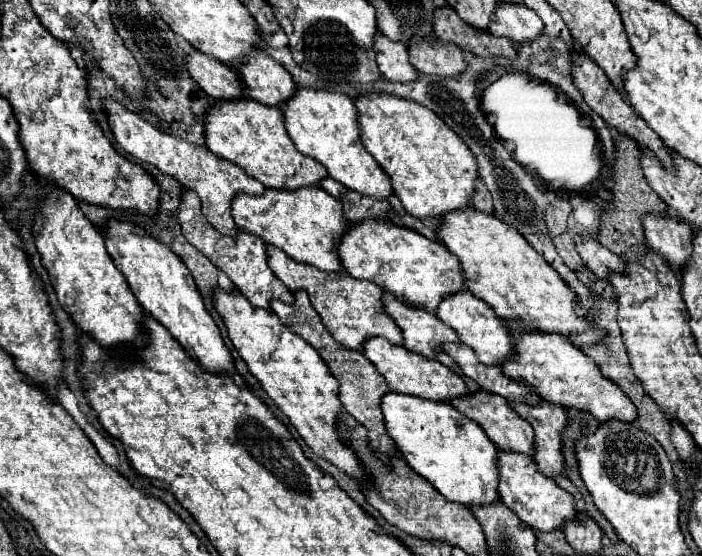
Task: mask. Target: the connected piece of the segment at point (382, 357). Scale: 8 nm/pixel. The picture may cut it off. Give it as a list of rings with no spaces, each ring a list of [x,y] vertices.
[[[386,338],[366,340],[364,356],[382,372],[392,392],[418,396],[424,400],[434,400],[434,402],[452,402],[454,398],[462,398],[464,394],[468,394],[466,382],[458,374],[454,374],[450,368],[446,368],[438,360],[428,360],[414,352],[408,352],[404,346],[394,346]]]

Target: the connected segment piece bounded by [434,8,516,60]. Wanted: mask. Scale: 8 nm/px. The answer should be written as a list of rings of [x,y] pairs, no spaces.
[[[440,8],[434,12],[434,32],[438,40],[452,42],[462,50],[468,50],[472,56],[516,60],[516,48],[512,42],[468,26],[452,8]]]

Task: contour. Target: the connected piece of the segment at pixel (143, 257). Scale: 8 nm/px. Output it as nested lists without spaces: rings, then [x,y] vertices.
[[[110,220],[104,228],[104,238],[108,254],[112,256],[116,268],[124,274],[140,306],[148,314],[152,314],[206,372],[234,376],[234,358],[222,340],[220,328],[206,310],[206,304],[200,296],[200,290],[196,290],[192,274],[180,262],[180,258],[166,244],[160,244],[152,236],[130,234],[128,222]]]

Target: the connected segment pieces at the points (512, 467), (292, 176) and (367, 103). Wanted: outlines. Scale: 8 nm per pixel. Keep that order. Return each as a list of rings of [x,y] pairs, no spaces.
[[[498,452],[498,466],[500,466],[500,498],[512,512],[516,512],[516,516],[528,528],[538,532],[554,532],[562,530],[566,522],[578,518],[574,498],[566,490],[562,490],[552,478],[540,474],[534,458],[516,452]]]
[[[250,98],[238,100],[232,104],[216,102],[204,124],[206,132],[206,148],[214,152],[218,158],[234,162],[246,174],[262,182],[272,190],[288,190],[294,192],[302,186],[318,186],[320,180],[328,176],[326,168],[314,158],[302,156],[284,126],[284,114],[280,108],[258,104]]]
[[[390,94],[360,96],[354,104],[358,108],[364,148],[390,176],[392,188],[408,214],[420,220],[440,218],[472,202],[480,178],[476,158],[464,140],[432,110]]]

